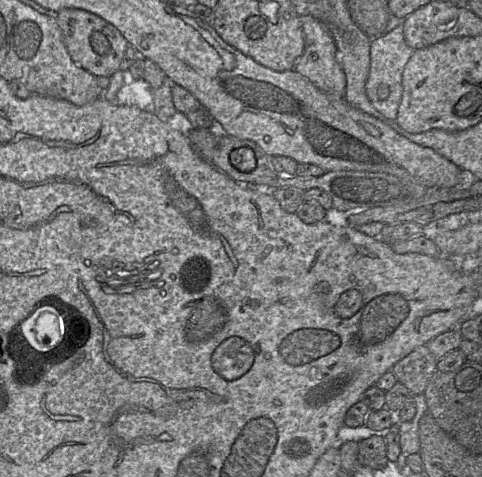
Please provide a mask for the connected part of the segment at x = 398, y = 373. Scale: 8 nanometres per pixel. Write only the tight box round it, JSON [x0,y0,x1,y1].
[391,346,437,395]

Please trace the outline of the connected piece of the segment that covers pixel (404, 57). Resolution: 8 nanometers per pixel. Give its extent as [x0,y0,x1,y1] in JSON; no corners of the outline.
[365,24,414,120]

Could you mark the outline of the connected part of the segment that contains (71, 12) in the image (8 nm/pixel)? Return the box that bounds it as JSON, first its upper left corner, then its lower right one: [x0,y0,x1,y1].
[57,8,129,77]

